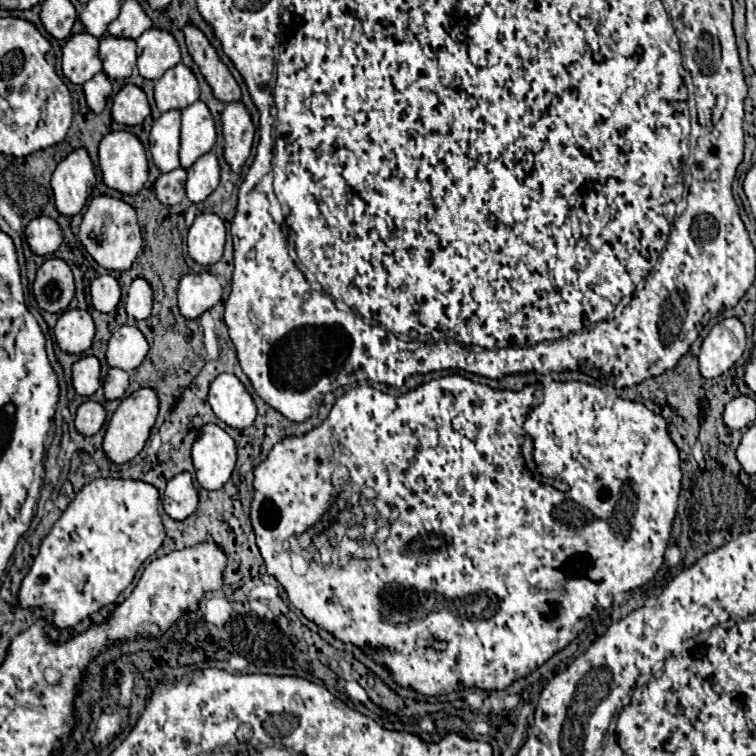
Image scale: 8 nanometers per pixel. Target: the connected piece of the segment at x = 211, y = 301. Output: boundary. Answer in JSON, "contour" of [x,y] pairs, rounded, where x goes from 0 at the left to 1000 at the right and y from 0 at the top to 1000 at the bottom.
{"contour":[[[275,360],[246,362],[235,378],[235,407],[243,421],[262,421],[267,413],[278,410],[294,392],[291,370]]]}

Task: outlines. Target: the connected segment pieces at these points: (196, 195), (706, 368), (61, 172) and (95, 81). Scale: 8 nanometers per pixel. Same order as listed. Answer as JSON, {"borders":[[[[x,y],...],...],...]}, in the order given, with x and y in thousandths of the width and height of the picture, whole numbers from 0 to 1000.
{"borders":[[[[280,201],[265,206],[251,222],[246,235],[246,262],[257,270],[270,267],[288,246],[291,220]]],[[[960,421],[950,426],[929,452],[923,471],[926,495],[931,500],[950,500],[958,495],[984,466],[987,442],[976,421]]],[[[111,196],[93,201],[69,230],[74,278],[87,288],[106,283],[111,270],[116,267],[116,259],[122,257],[124,243],[127,233],[116,201]]],[[[132,95],[124,103],[119,103],[116,108],[111,108],[108,119],[111,119],[111,127],[114,127],[116,143],[124,151],[132,151],[138,146],[138,140],[140,140],[140,132],[143,132],[146,122],[148,122],[148,111],[143,108],[140,98]]]]}

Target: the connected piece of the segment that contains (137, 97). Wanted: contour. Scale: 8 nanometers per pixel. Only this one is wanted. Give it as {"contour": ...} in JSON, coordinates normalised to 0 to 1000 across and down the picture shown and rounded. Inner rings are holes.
{"contour":[[[167,111],[153,127],[148,138],[148,156],[164,167],[183,167],[198,151],[198,140],[193,124],[175,111]]]}

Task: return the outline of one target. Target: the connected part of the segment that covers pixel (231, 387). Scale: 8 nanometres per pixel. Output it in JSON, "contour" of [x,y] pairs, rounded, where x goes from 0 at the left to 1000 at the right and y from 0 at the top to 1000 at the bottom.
{"contour":[[[291,495],[286,503],[280,503],[275,532],[280,545],[307,566],[328,566],[339,553],[333,524],[310,495]]]}

